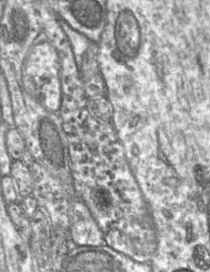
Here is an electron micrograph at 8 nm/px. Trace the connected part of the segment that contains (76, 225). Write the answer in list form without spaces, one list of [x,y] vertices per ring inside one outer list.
[[[77,199],[73,206],[73,222],[70,227],[71,244],[78,246],[106,245],[102,231],[92,217],[88,207]]]

